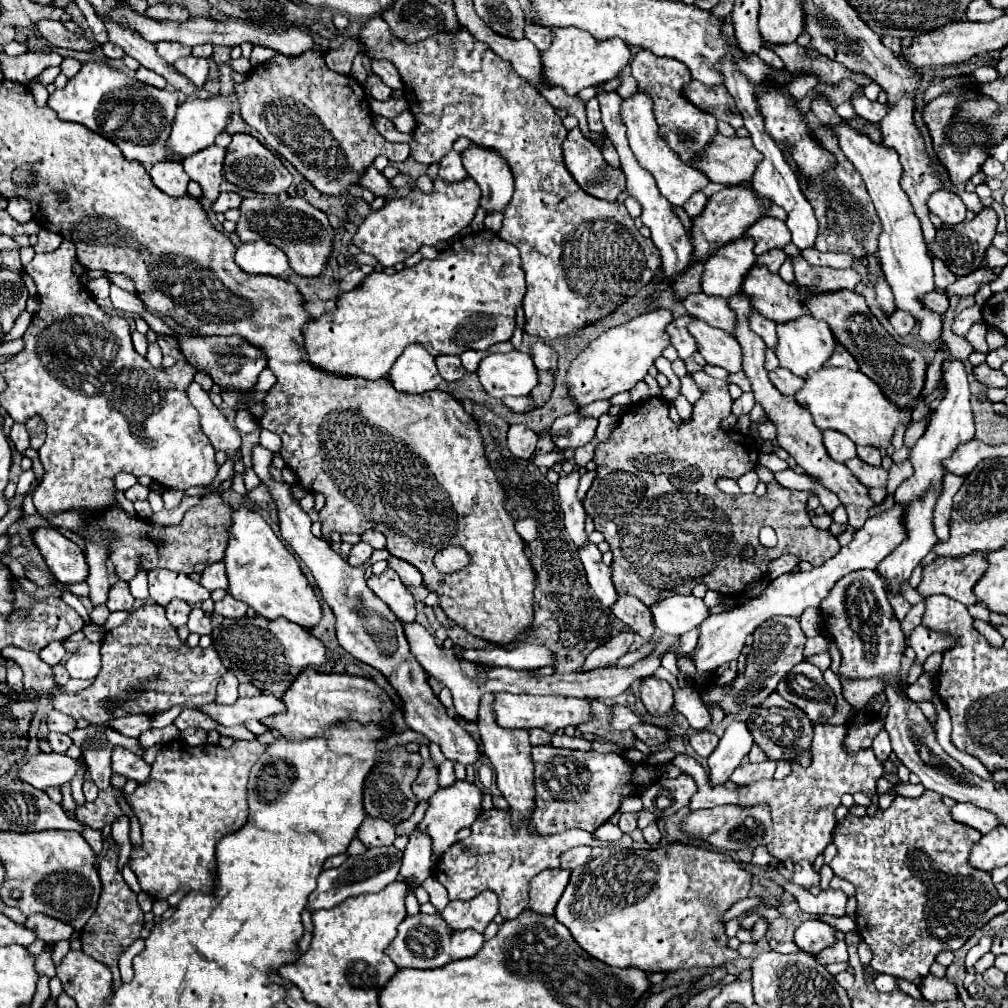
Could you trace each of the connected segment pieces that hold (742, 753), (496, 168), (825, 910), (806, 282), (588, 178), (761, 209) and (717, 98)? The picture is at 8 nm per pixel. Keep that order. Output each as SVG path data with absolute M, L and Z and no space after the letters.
M737 720L731 722L707 762L711 784L725 784L731 772L749 754L751 746L753 746L753 736L747 728L747 722L737 722Z
M479 144L465 148L461 152L461 160L467 174L479 184L483 192L481 206L487 212L503 212L513 196L513 174L507 160L499 152L493 152L491 148Z
M771 867L768 870L764 880L773 881L782 886L787 892L791 892L797 898L797 902L799 902L803 912L809 912L809 914L831 914L831 916L843 916L845 914L847 894L841 892L841 890L829 888L829 890L823 890L817 896L813 896L807 888L787 882L776 867Z
M797 256L795 262L795 284L819 294L819 292L831 292L831 290L853 290L855 284L861 280L861 276L853 268L835 270L835 268L817 268L807 264L805 258Z
M573 128L563 142L563 156L571 176L591 196L615 202L623 188L623 174L613 170L599 148L587 140L579 128Z
M727 186L713 194L707 202L707 208L701 216L693 220L691 238L693 238L693 256L695 260L707 260L723 244L741 238L749 226L753 226L761 216L765 216L769 204L765 204L749 186Z
M693 80L691 84L687 84L687 88L683 92L699 110L713 114L717 120L729 122L733 128L743 126L743 116L735 108L735 100L727 92L727 88L705 86L705 84L699 84L697 80Z

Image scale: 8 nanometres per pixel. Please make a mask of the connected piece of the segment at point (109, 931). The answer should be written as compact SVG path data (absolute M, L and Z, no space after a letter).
M113 842L109 846L109 850L105 852L105 856L99 860L99 876L101 876L101 884L103 884L99 908L95 910L91 920L87 922L87 928L81 930L83 952L93 956L95 960L103 962L105 966L109 966L109 970L113 972L113 986L115 988L121 986L121 976L119 976L119 966L117 966L119 956L139 938L139 934L145 926L143 910L137 904L137 896L123 880L117 862L119 862L119 846Z

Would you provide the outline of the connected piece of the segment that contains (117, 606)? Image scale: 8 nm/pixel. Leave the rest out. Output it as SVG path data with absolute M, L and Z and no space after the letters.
M119 580L117 584L111 586L109 600L107 600L107 608L111 612L115 612L115 610L127 610L127 612L131 612L133 610L133 602L135 602L135 598L131 596L127 582Z

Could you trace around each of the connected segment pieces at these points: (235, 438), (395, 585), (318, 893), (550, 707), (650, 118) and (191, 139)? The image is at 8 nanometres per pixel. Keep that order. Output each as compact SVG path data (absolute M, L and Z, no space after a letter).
M191 382L187 388L187 396L191 404L201 414L201 426L205 436L217 450L223 450L231 458L235 458L235 450L241 446L239 432L225 420L225 416L219 412L219 408L211 402L209 394L197 384Z
M387 568L383 574L371 574L367 586L391 608L399 620L415 620L415 600L395 570Z
M369 848L365 854L361 856L349 856L339 868L331 868L331 870L323 870L317 878L317 888L311 892L309 896L309 910L321 910L321 908L333 908L339 902L359 896L359 894L375 894L381 892L387 884L395 882L399 876L399 868L401 862L395 862L397 850L389 848L389 854L385 856L385 862L377 862L377 848Z
M497 692L493 700L495 720L501 728L543 728L547 732L555 732L565 726L577 726L589 720L589 702L585 698L563 698L563 696L533 696L533 694L511 694L511 692Z
M637 92L633 98L627 98L623 102L623 122L627 126L627 140L629 140L629 146L635 154L635 158L639 160L639 164L645 170L649 170L653 174L653 178L657 180L659 192L673 206L683 206L695 192L699 192L701 188L707 186L707 182L709 182L707 176L703 172L697 172L695 168L683 164L679 160L679 156L675 156L675 152L671 152L667 142L659 138L657 120L655 120L655 114L653 114L653 102L647 94Z
M215 94L211 98L187 98L183 104L179 104L173 124L171 124L171 136L169 136L169 150L179 154L181 158L189 156L191 152L203 150L211 144L215 144L215 138L225 130L227 120L233 112L233 98L227 94Z

